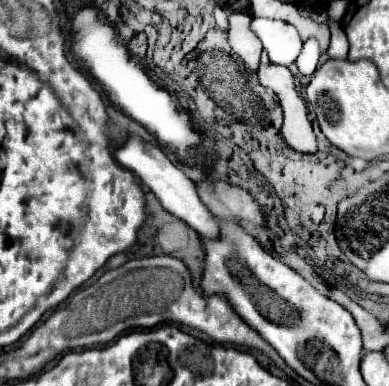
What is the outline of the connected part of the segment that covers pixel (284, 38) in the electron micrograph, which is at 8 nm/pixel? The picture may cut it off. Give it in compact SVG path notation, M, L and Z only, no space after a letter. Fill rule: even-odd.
M253 17L249 27L259 37L259 41L263 43L263 49L267 51L273 63L291 65L297 59L303 41L293 25L277 19Z

